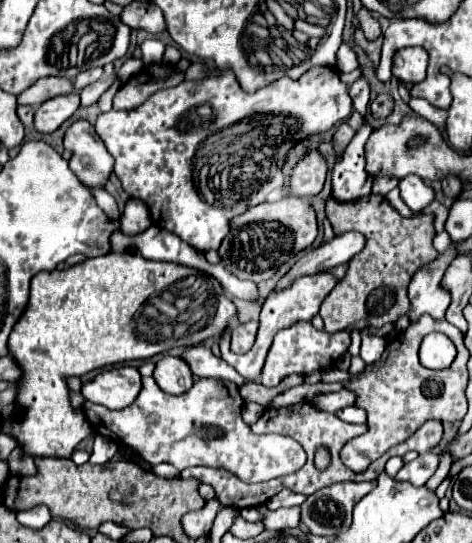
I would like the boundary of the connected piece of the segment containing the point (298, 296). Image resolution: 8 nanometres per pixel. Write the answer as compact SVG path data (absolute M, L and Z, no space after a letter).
M317 272L317 274L309 274L309 276L301 276L297 280L293 280L287 288L281 288L281 290L271 290L271 294L267 296L265 304L263 304L263 310L261 310L261 320L259 320L259 334L257 334L257 342L253 346L253 350L249 350L249 354L235 354L230 350L230 330L226 330L225 334L221 336L218 341L221 351L221 358L225 362L229 362L241 376L249 378L249 380L257 380L259 374L261 374L261 368L263 368L263 362L265 362L265 356L271 348L271 342L275 338L275 334L279 330L285 330L301 320L305 322L311 322L313 316L319 314L319 306L321 302L325 300L325 296L335 288L339 280L329 274L329 272Z

